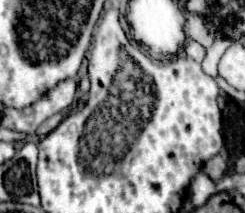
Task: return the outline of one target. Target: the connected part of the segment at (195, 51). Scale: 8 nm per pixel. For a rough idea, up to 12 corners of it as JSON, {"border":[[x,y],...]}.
{"border":[[194,40],[184,46],[186,54],[202,62],[206,48]]}

